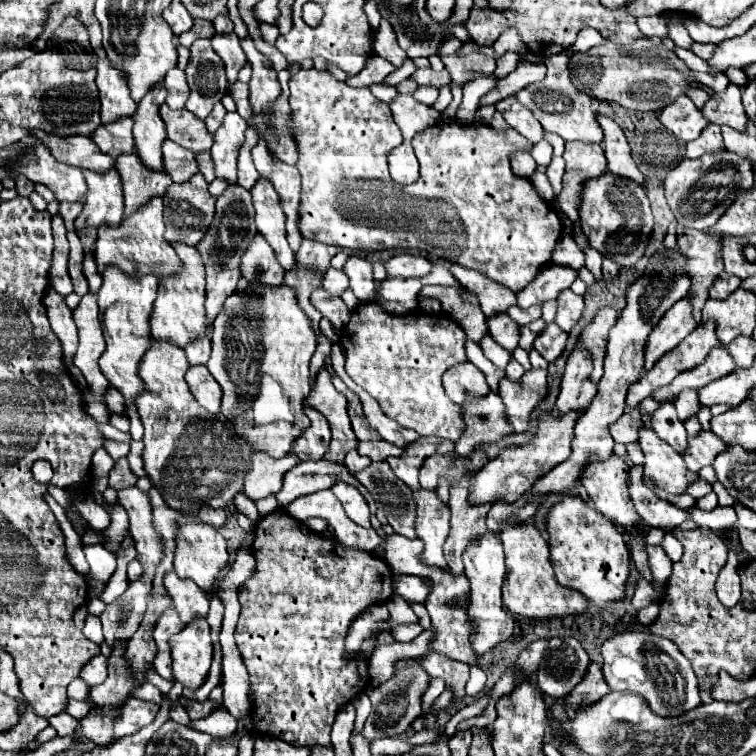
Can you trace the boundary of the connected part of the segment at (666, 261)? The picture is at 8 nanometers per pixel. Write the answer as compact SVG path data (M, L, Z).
M676 250L656 252L650 258L646 272L642 276L638 276L636 282L632 282L628 286L626 306L620 310L618 322L610 330L610 342L608 342L608 350L606 350L606 358L604 358L604 376L598 382L598 394L574 426L572 454L568 460L564 460L556 468L552 468L546 476L538 478L534 482L532 494L540 492L542 496L546 496L548 492L562 492L562 494L570 492L574 488L574 482L580 476L582 466L586 464L586 460L590 460L592 454L596 454L602 460L606 460L612 454L614 440L608 432L608 424L616 422L624 414L626 390L630 384L634 384L638 380L638 376L644 370L644 348L646 348L646 340L648 340L650 332L656 328L656 324L664 316L664 312L674 302L678 302L682 296L688 296L688 292L690 292L692 280L684 274L686 264L688 264L688 256L684 256Z

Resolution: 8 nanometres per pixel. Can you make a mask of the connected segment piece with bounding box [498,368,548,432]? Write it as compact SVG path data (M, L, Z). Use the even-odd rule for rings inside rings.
M532 368L524 372L520 380L502 378L500 380L500 396L506 408L506 420L516 432L524 432L528 428L528 418L532 408L540 398L546 396L546 370Z

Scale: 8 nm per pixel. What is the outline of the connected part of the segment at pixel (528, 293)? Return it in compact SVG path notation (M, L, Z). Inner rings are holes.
M548 264L538 270L534 280L520 292L516 292L516 300L520 308L530 308L534 304L544 304L548 300L554 300L562 288L570 288L574 278L578 276L576 270Z

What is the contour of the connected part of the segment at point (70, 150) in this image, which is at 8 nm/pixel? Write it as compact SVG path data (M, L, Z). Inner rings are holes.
M34 132L34 136L46 140L46 146L50 148L50 152L58 162L102 174L114 168L114 160L108 154L104 154L88 136L58 138L58 136L42 136L42 132Z

